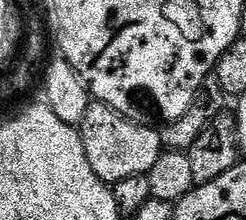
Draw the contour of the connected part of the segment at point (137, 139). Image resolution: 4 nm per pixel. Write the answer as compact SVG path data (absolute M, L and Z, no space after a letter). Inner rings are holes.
M89 102L86 117L82 117L78 130L82 137L82 149L86 149L86 161L90 161L90 169L94 169L104 183L113 185L128 177L147 175L150 169L154 169L154 161L158 161L165 150L164 142L155 126L143 127L140 123L143 122L120 115L104 103Z

